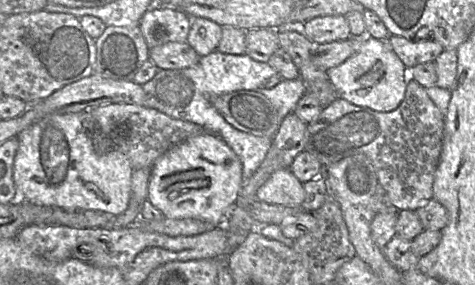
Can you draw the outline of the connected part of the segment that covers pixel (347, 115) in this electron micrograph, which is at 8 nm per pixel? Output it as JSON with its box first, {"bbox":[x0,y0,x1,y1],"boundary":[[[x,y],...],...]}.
{"bbox":[305,79,444,211],"boundary":[[[409,79],[405,97],[393,111],[378,112],[337,97],[330,105],[324,107],[315,121],[307,124],[305,151],[314,156],[323,168],[346,157],[364,155],[373,164],[378,181],[386,191],[392,205],[399,211],[415,211],[433,198],[435,171],[443,144],[444,117],[428,96],[426,89],[416,81]]]}

